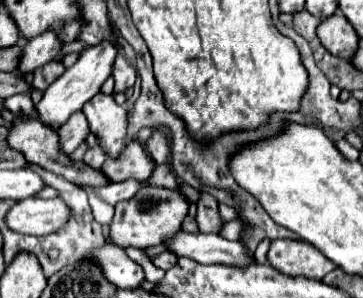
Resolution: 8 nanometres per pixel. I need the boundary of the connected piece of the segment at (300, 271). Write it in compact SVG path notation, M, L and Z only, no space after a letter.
M290 239L272 241L268 249L268 261L286 275L304 275L308 279L322 279L336 267L330 259L324 259L316 247L308 245L306 241Z

